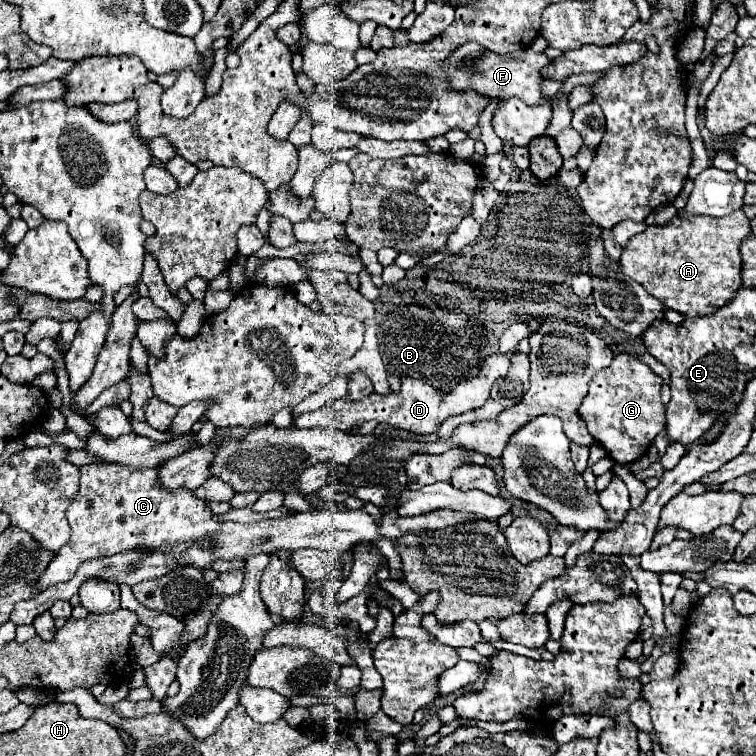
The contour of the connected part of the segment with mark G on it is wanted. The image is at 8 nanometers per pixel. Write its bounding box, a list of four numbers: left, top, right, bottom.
[580,352,666,464]

